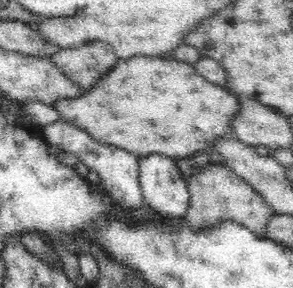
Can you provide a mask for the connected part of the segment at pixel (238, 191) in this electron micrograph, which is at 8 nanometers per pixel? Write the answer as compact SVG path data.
M210 163L186 178L189 204L182 218L192 230L213 229L222 222L236 222L260 237L266 235L269 219L274 213L272 207L245 182L245 179L236 175L228 166Z

